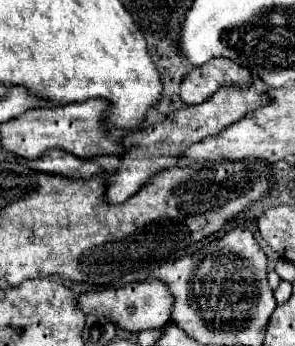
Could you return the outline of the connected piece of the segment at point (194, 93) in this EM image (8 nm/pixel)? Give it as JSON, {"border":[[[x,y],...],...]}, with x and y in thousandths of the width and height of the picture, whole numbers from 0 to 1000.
{"border":[[[715,168],[702,185],[654,197],[614,237],[614,289],[627,301],[681,301],[715,283],[749,249],[831,249],[851,237],[851,208],[790,173]]]}

